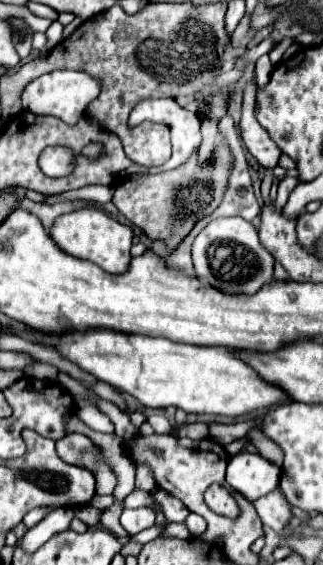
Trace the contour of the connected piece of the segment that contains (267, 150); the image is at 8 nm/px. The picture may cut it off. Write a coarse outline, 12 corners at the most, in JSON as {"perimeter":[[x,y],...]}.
{"perimeter":[[257,85],[243,89],[241,137],[265,167],[279,165],[281,149],[257,123],[253,99]]}

